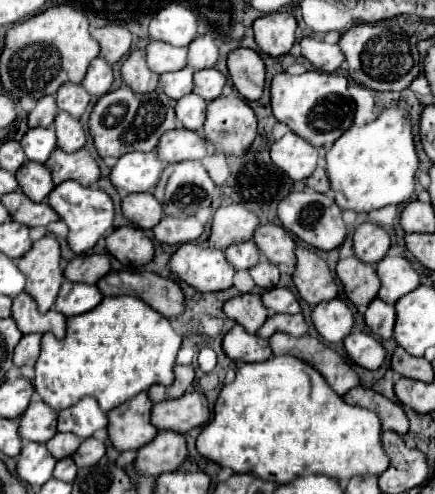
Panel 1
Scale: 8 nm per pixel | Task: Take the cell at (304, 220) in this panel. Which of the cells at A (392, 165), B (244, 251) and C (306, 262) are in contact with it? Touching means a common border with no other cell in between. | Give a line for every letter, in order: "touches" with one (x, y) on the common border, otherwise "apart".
A: touches (336, 201)
B: apart
C: touches (309, 246)

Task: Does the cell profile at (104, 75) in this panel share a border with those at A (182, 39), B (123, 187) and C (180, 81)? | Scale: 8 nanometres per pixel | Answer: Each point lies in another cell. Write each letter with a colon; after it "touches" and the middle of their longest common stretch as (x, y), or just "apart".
A: apart
B: apart
C: apart

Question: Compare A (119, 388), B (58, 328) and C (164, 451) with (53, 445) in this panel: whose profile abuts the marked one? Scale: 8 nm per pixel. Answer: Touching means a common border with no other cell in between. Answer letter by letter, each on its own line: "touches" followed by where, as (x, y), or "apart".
A: apart
B: apart
C: apart

